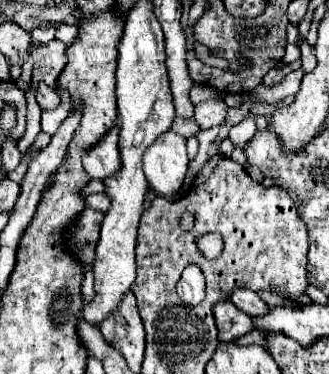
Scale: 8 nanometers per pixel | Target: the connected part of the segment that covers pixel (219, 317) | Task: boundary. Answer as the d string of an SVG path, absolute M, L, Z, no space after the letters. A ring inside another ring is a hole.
M218 303L214 307L214 317L220 341L236 341L238 337L254 329L252 319L244 311L240 311L234 303Z

